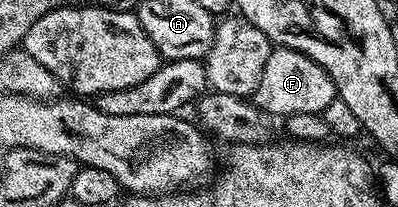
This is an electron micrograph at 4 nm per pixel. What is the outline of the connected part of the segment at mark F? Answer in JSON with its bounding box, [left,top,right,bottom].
[253,46,336,115]

